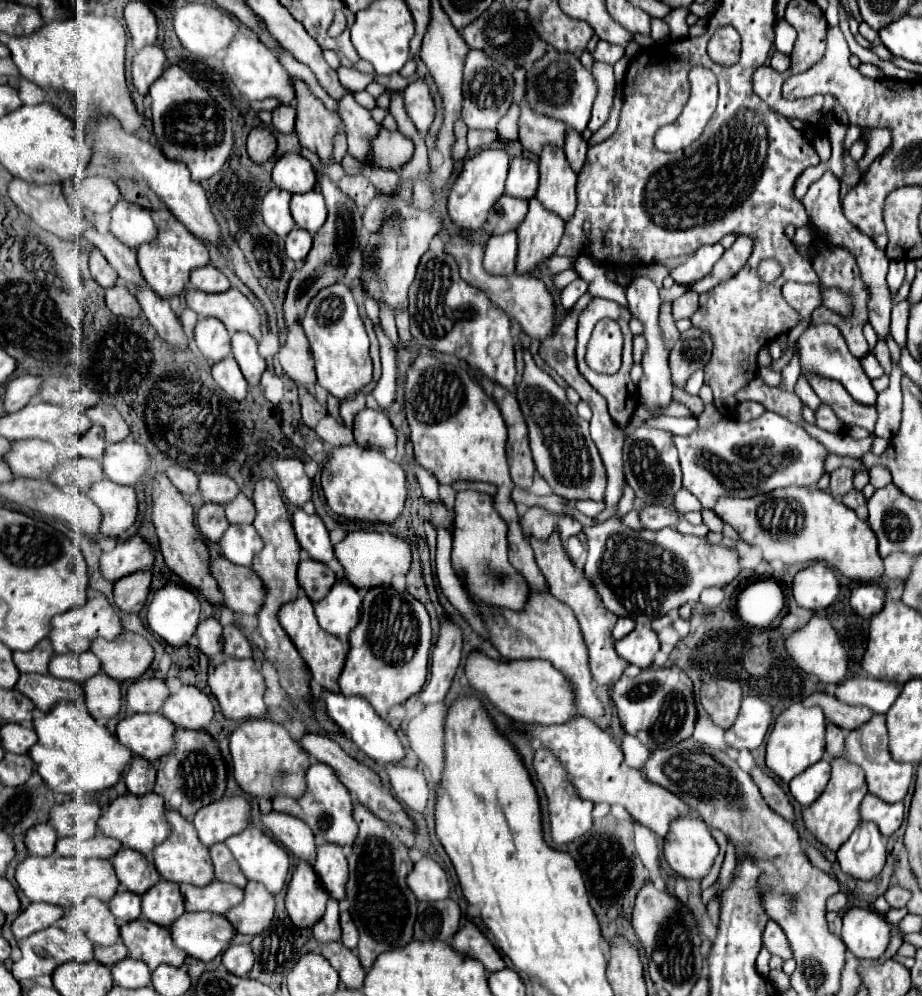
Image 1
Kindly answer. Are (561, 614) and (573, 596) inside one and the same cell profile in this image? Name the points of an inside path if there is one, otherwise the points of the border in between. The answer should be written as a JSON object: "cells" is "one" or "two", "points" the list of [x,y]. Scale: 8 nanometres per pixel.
{"cells":"two","points":[[548,591],[554,598],[560,600],[561,603],[567,604],[573,610],[588,647],[589,665],[591,665],[593,678]]}

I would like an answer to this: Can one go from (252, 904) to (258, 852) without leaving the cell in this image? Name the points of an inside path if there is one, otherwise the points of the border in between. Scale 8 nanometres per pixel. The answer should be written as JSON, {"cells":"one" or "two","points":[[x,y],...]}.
{"cells":"two","points":[[249,881],[261,882],[268,889],[268,892],[271,892],[273,895],[275,895]]}

